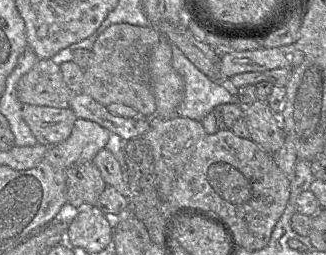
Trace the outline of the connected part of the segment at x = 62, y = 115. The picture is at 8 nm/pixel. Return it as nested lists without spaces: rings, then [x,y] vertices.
[[[22,104],[22,117],[37,143],[48,147],[65,141],[70,136],[77,119],[70,108],[31,104]]]

